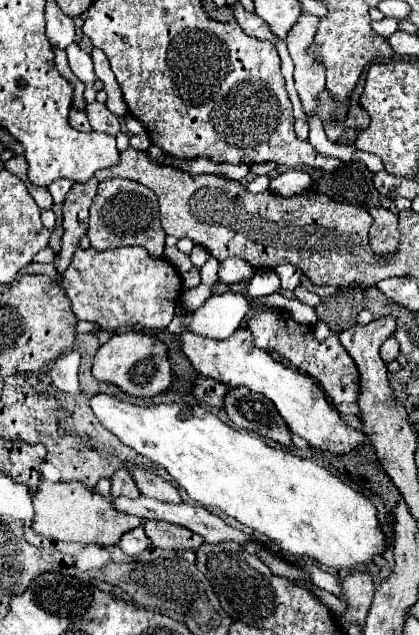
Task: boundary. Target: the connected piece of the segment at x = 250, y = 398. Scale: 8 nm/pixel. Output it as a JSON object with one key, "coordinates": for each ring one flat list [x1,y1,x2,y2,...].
{"coordinates":[[247,387,231,389,225,397,225,411,237,427,253,431,273,443,293,447,287,423,279,417,275,405,261,393,253,393]]}

